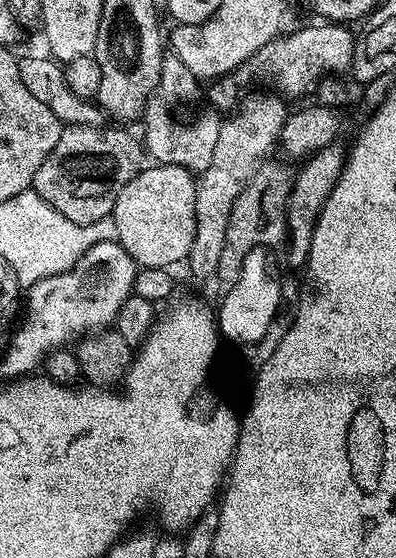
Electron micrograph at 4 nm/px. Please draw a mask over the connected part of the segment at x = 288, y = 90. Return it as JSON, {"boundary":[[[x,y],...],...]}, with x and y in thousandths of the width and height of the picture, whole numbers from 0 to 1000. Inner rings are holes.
{"boundary":[[[866,41],[806,43],[816,45],[780,45],[730,66],[697,66],[624,108],[621,129],[644,138],[694,136],[692,158],[725,177],[765,174],[775,165],[783,168],[823,138],[874,133],[886,120],[899,61],[884,59],[876,54],[884,50]]]}

